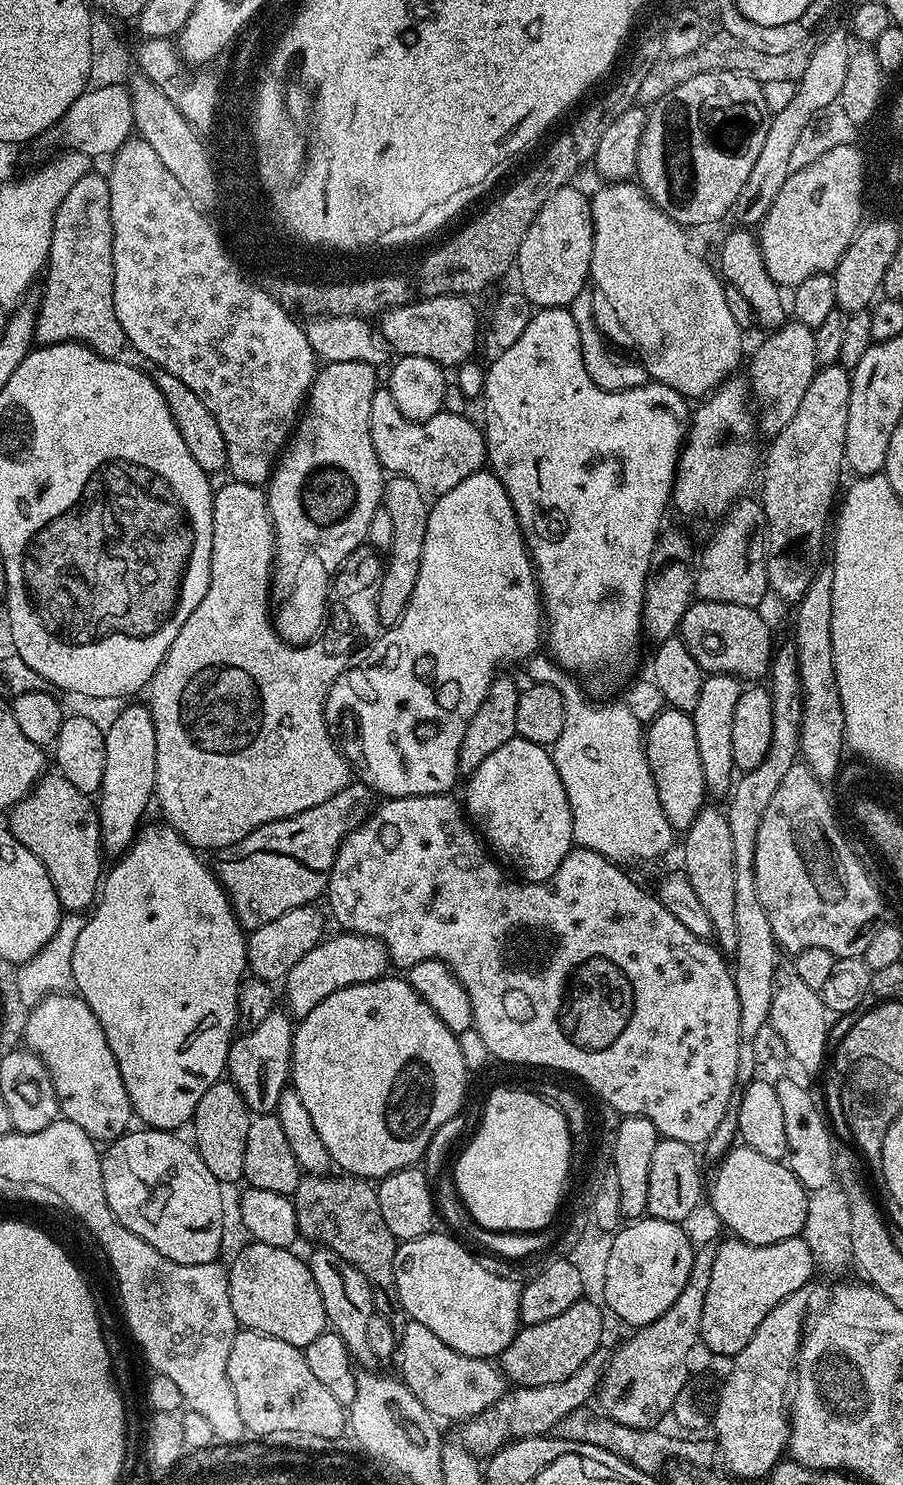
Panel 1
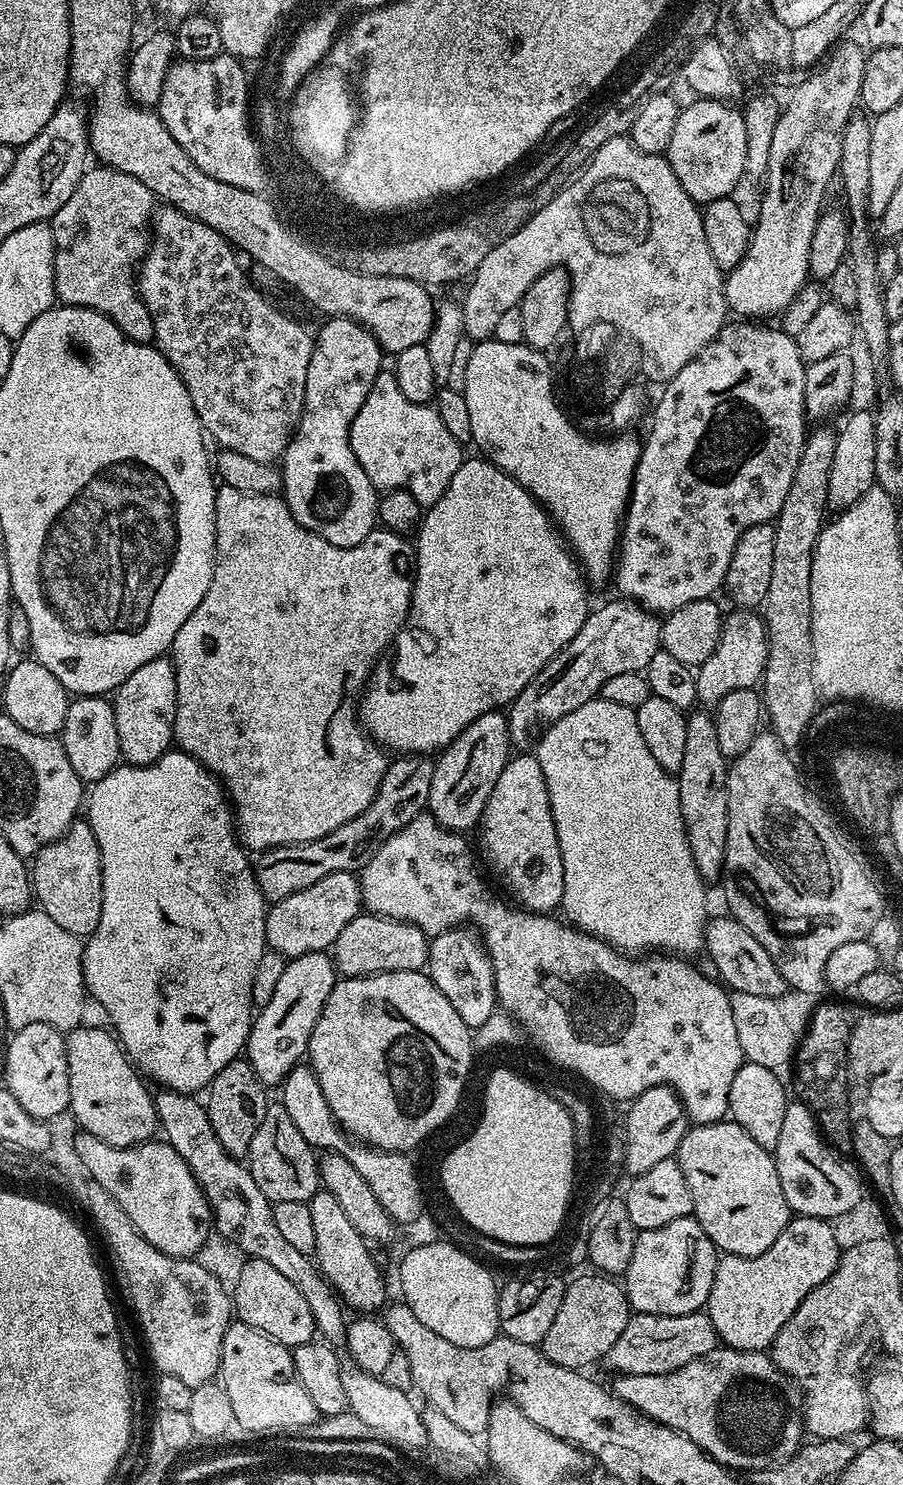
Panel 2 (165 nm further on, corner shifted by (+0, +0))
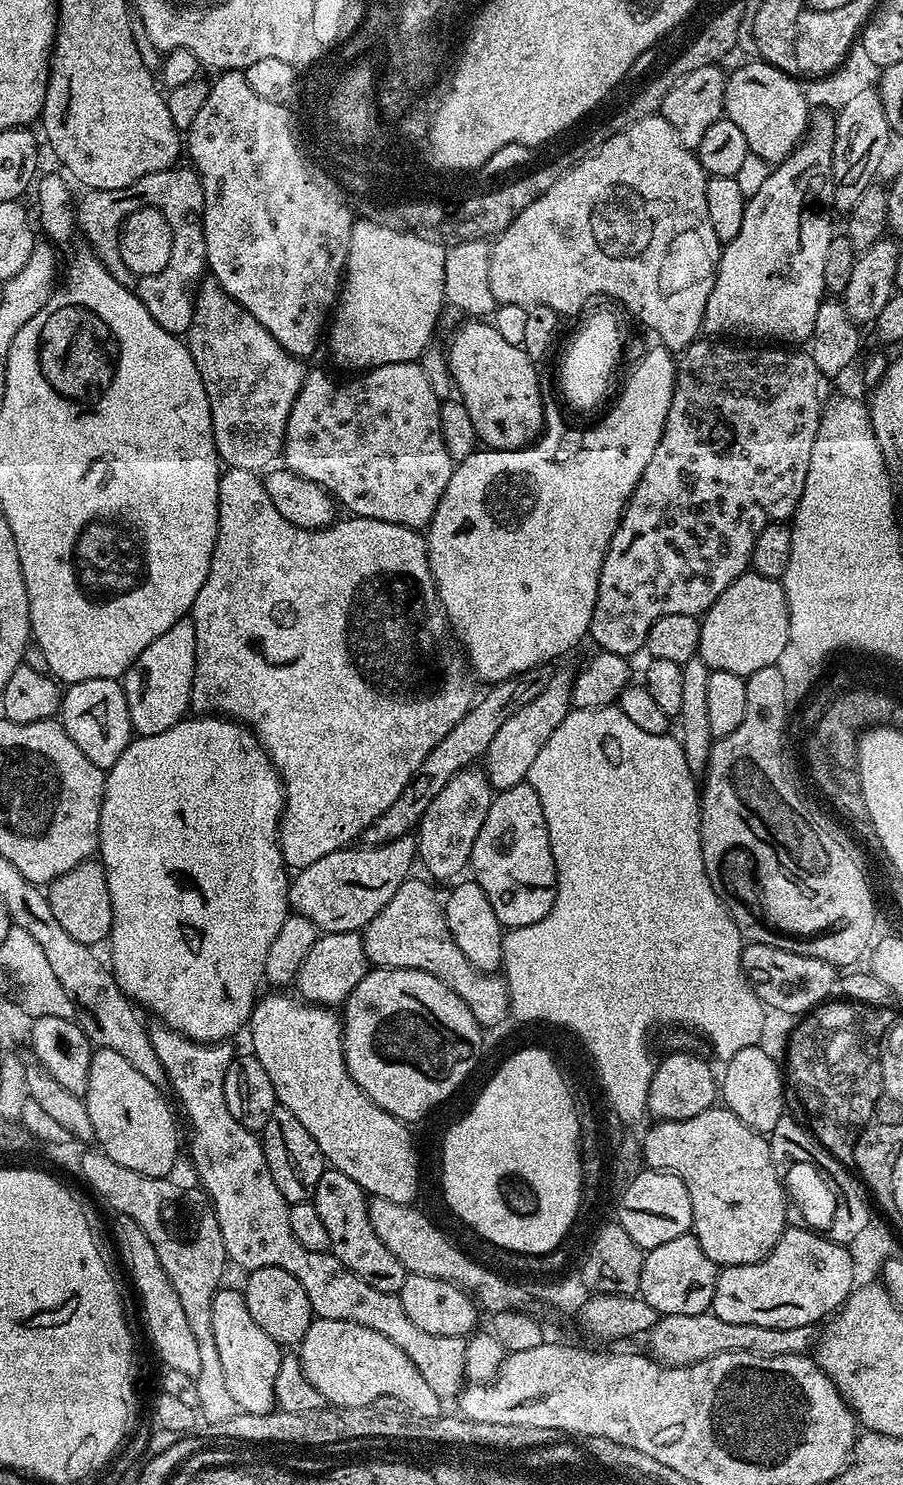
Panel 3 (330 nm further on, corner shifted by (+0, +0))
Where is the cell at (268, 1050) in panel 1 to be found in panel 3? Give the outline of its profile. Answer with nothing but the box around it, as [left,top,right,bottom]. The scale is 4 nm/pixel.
[294,932,370,1006]

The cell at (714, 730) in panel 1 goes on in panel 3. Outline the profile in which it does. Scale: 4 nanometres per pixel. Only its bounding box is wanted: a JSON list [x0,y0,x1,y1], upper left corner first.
[699,570,790,677]

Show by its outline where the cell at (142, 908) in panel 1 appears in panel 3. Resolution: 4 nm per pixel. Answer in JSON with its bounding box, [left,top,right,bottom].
[98,714,290,1044]

